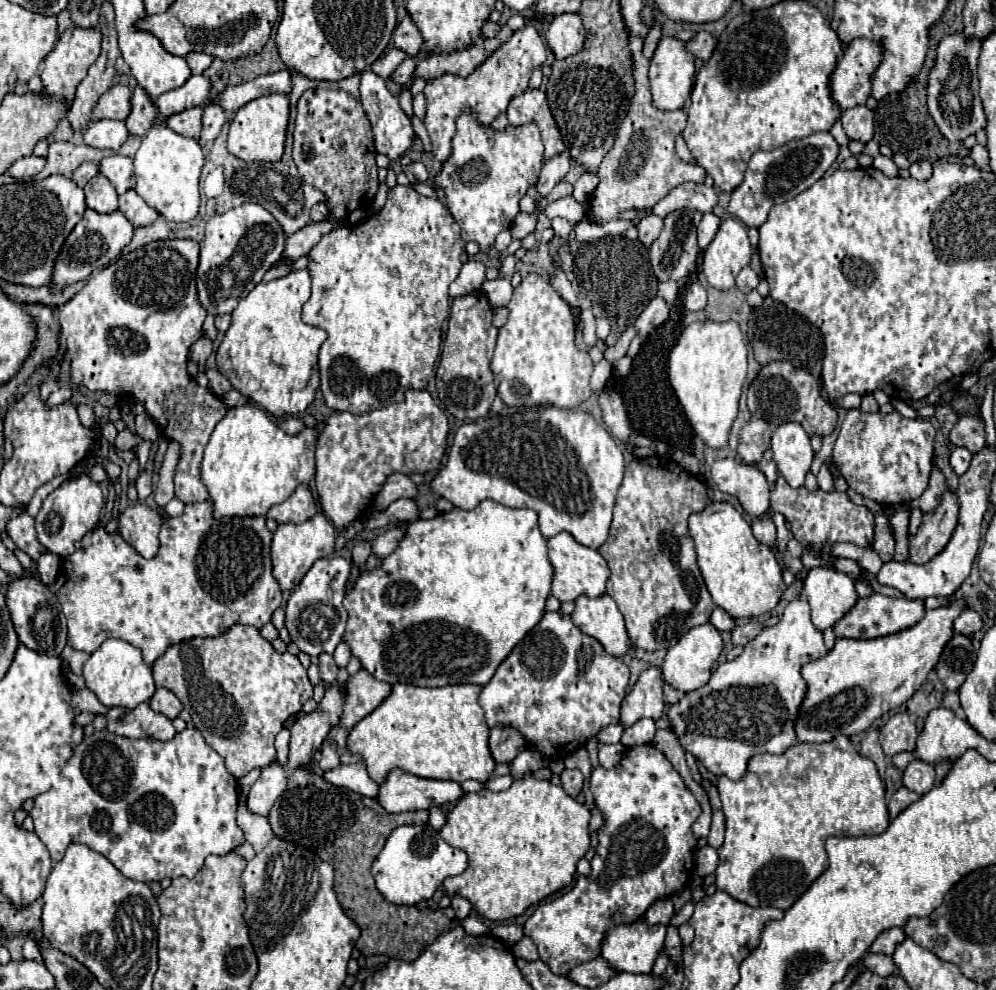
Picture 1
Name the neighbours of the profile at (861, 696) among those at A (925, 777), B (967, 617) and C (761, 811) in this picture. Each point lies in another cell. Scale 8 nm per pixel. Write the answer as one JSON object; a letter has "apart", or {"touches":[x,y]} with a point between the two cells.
{"A":"apart","B":{"touches":[955,618]},"C":{"touches":[824,741]}}

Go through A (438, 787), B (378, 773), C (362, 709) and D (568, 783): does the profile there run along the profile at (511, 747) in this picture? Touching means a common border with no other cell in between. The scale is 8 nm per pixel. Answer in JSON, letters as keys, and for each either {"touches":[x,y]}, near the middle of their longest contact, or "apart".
{"A":"apart","B":{"touches":[489,748]},"C":"apart","D":"apart"}

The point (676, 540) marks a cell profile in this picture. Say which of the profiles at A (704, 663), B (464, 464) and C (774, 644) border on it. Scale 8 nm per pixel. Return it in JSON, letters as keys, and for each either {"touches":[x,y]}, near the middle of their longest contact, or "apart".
{"A":{"touches":[685,633]},"B":{"touches":[613,506]},"C":"apart"}

